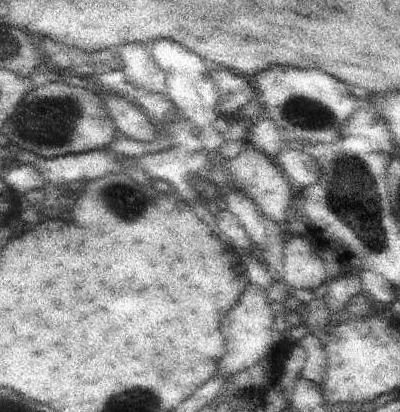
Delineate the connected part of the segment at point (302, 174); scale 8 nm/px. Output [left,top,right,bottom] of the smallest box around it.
[278,149,322,188]

